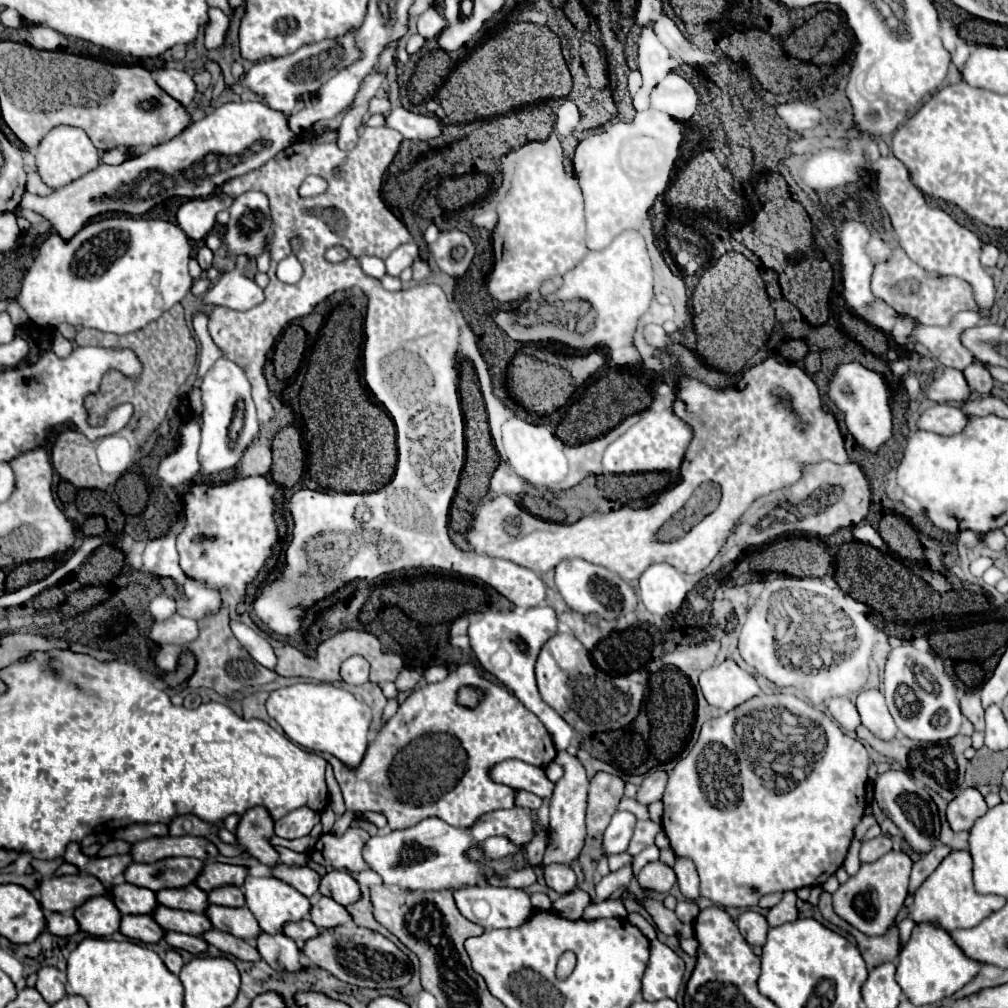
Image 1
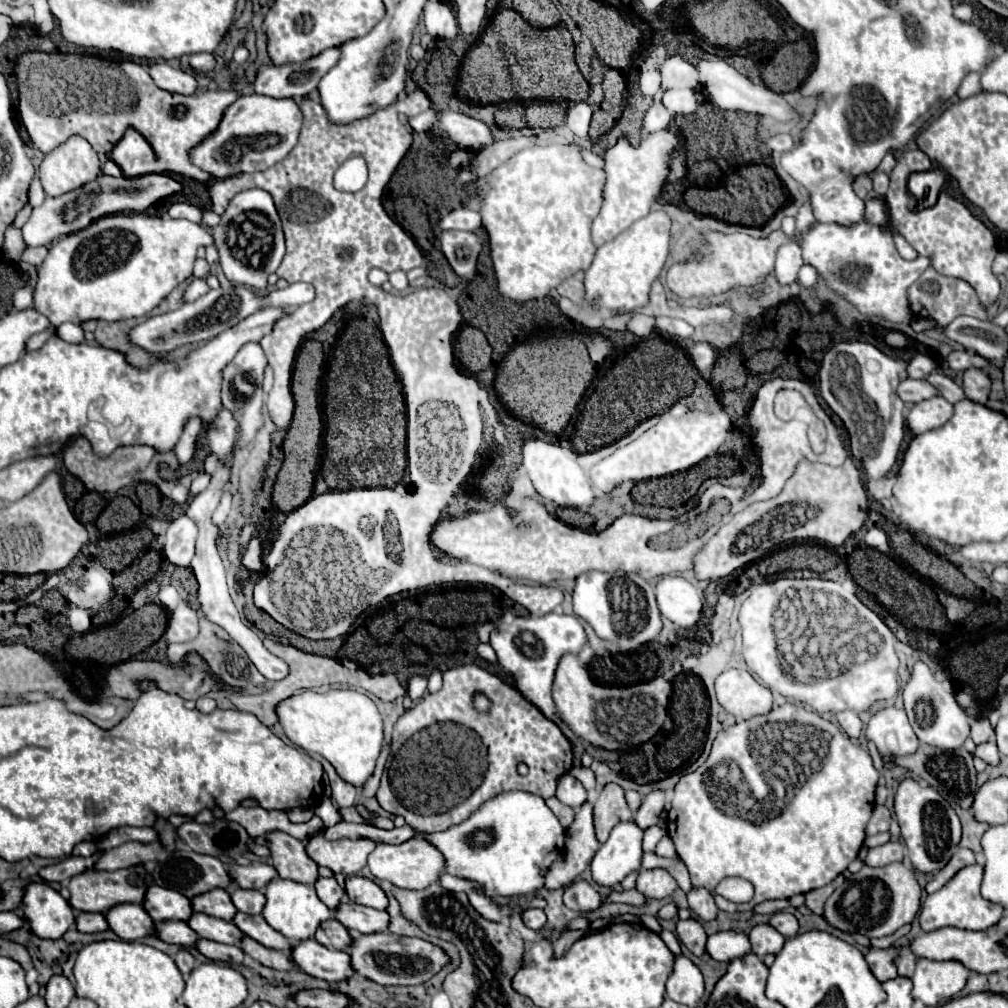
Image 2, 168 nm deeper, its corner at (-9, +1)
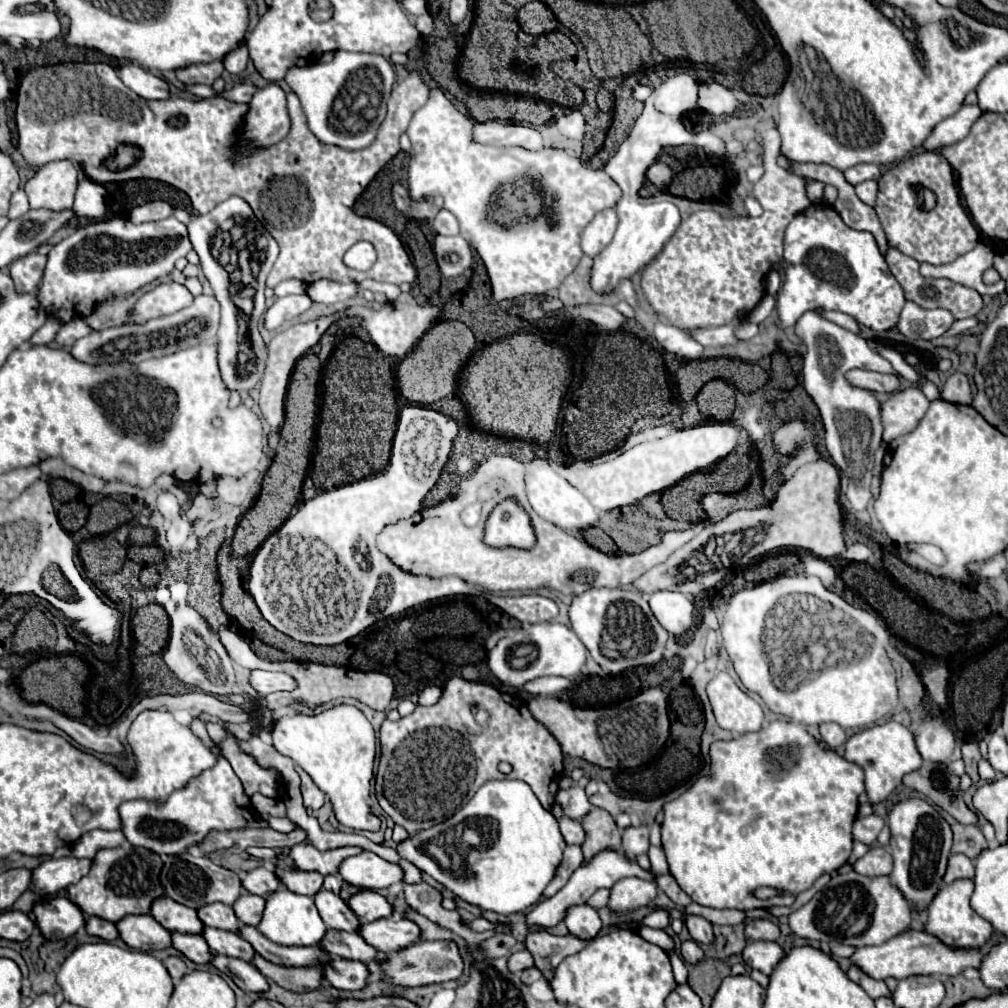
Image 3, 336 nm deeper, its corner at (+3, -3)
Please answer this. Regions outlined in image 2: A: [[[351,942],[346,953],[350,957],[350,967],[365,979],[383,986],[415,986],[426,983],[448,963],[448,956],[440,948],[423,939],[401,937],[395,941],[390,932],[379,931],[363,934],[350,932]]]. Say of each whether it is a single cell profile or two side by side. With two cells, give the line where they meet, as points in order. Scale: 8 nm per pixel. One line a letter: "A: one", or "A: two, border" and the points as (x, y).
A: one

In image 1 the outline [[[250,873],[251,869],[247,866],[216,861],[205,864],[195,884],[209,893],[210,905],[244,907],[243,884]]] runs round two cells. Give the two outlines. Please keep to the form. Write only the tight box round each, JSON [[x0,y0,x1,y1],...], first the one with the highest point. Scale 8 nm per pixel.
[[195,861,251,891],[208,885,246,907]]

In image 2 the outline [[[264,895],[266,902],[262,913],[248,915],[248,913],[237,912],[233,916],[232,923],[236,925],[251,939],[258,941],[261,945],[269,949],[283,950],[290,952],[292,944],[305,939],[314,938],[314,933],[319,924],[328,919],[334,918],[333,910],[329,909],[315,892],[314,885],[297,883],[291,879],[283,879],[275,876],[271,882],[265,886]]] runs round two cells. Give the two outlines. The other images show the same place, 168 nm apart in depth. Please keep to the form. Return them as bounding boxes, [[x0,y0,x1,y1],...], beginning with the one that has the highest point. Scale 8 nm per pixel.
[[260,876,334,944],[232,912,291,952]]

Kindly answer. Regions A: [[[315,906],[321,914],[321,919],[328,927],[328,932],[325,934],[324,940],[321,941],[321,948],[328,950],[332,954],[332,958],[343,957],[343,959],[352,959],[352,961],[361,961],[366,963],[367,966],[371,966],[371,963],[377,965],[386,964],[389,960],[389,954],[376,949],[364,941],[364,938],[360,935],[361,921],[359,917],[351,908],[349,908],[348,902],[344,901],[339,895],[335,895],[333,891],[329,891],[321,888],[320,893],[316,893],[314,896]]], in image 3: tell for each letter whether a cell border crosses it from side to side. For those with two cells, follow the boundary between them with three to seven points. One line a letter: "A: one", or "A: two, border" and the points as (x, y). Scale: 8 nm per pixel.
A: two, border (328, 928), (344, 931), (359, 932)

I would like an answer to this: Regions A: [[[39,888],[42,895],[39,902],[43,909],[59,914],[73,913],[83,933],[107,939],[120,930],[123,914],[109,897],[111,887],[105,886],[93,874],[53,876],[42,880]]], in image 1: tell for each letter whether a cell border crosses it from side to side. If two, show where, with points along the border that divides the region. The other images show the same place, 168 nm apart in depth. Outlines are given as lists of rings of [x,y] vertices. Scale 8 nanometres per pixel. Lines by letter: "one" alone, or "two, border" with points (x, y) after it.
A: two, border (108, 895), (89, 897), (72, 912)

